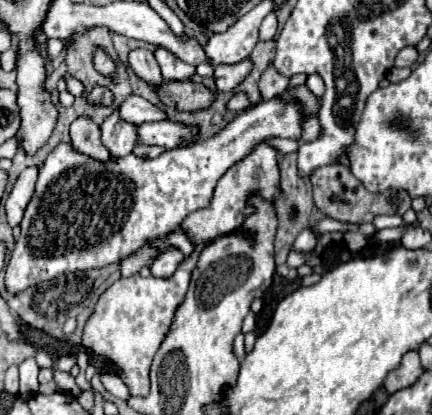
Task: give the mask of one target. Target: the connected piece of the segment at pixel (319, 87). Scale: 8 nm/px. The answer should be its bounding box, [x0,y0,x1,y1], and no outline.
[306,74,324,96]

